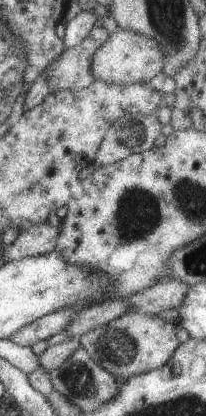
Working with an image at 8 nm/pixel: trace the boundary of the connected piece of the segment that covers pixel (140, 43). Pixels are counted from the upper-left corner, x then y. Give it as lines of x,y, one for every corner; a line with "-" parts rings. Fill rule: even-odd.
117,28
92,54
90,75
96,80
112,85
148,82
162,69
162,59
164,59
164,55
154,39
148,39
140,33

